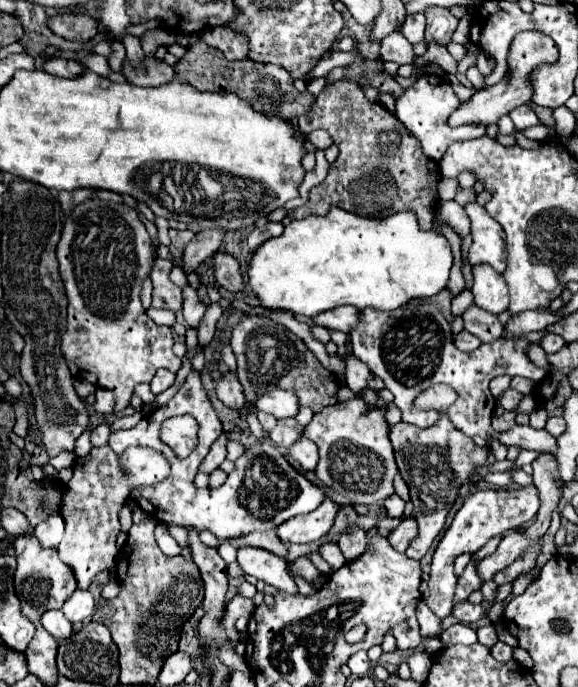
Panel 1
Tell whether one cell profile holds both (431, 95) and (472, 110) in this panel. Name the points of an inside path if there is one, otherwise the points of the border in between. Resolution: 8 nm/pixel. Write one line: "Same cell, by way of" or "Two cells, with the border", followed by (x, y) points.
Two cells, with the border (464, 103), (461, 105), (461, 108), (458, 108), (449, 117), (448, 124), (452, 128), (461, 128), (464, 124), (473, 123), (487, 125)

